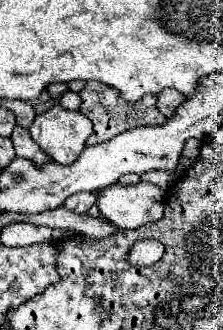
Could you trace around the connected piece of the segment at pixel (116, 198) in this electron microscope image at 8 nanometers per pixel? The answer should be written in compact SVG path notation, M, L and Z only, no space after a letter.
M140 181L138 185L128 185L128 187L116 183L112 187L106 187L98 195L96 205L100 207L100 213L110 223L116 223L116 227L120 227L120 229L138 229L142 225L160 221L160 217L164 215L164 207L166 207L166 193L160 187L144 183L144 181Z

